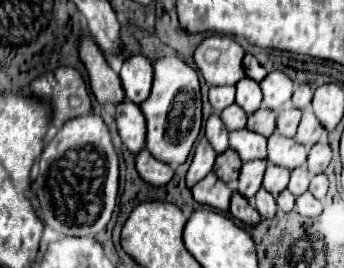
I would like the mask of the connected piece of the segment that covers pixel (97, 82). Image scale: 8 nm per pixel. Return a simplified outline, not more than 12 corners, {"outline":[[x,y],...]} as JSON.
{"outline":[[86,38],[80,58],[100,104],[120,104],[126,96],[118,74],[100,48]]}

